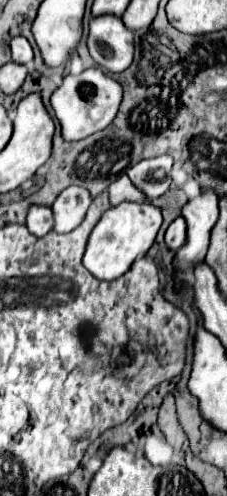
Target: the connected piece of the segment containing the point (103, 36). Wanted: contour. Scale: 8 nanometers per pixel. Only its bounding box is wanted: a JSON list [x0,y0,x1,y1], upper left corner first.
[87,16,133,72]

